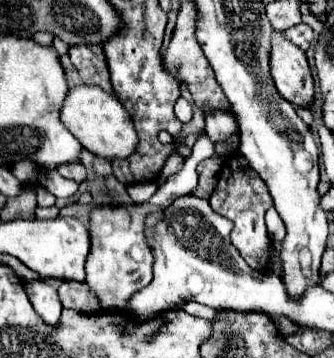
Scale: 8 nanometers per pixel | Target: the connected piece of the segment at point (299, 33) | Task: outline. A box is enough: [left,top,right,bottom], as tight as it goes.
[283,22,314,51]

